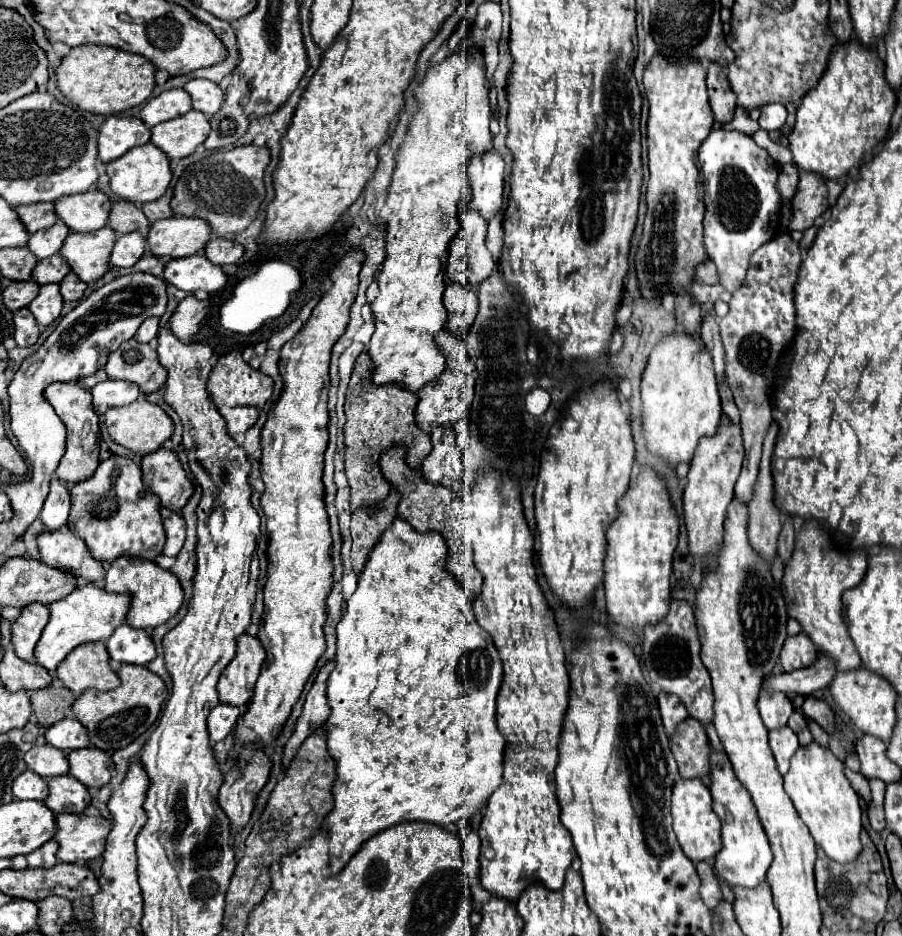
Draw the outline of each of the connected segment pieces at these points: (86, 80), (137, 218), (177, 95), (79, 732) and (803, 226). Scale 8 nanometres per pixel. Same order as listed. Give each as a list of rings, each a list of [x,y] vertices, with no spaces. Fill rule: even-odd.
[[[107,45],[73,47],[57,67],[57,87],[81,109],[97,115],[115,115],[145,103],[155,89],[157,67],[135,53],[113,49]]]
[[[119,201],[113,205],[111,215],[109,215],[109,225],[111,229],[121,237],[131,231],[139,231],[149,225],[147,217],[143,215],[141,209],[137,209],[131,201]]]
[[[169,89],[161,93],[159,97],[151,99],[143,109],[141,109],[141,119],[145,125],[153,127],[157,123],[181,117],[193,109],[191,97],[185,89]]]
[[[69,715],[67,719],[49,727],[47,733],[45,733],[45,739],[47,739],[49,745],[53,745],[61,751],[91,747],[91,741],[87,737],[87,729],[73,715]]]
[[[799,171],[797,193],[791,201],[793,217],[787,229],[807,231],[809,227],[813,227],[815,219],[827,211],[827,207],[827,185],[823,183],[823,179],[815,179],[815,175],[803,175],[803,171]]]

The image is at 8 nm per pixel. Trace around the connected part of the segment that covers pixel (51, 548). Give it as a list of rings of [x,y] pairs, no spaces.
[[[43,531],[37,537],[41,561],[61,571],[71,571],[75,577],[85,581],[103,581],[105,567],[93,559],[85,543],[71,531]]]

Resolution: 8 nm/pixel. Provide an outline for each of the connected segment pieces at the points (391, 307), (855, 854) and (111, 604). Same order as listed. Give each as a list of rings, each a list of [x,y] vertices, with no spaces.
[[[471,45],[465,51],[457,51],[447,57],[441,65],[429,67],[423,83],[415,89],[415,97],[419,101],[419,111],[415,113],[407,139],[397,153],[397,167],[387,197],[387,205],[391,209],[387,221],[387,253],[377,277],[379,295],[371,303],[375,313],[375,333],[367,345],[367,353],[375,363],[373,383],[399,383],[413,393],[433,381],[445,367],[445,357],[435,341],[435,333],[443,329],[447,321],[447,313],[443,309],[445,263],[449,257],[449,243],[459,231],[457,201],[461,199],[461,190],[471,190],[467,175],[471,155],[493,147],[489,133],[491,105],[489,91],[485,89],[481,49]]]
[[[811,743],[811,747],[801,747],[791,761],[789,773],[785,775],[785,791],[791,797],[799,817],[809,827],[815,843],[825,851],[831,861],[839,865],[849,865],[861,857],[863,845],[859,835],[863,825],[859,797],[843,775],[843,763],[835,759],[829,749],[817,743]]]
[[[85,583],[83,587],[77,587],[67,599],[49,605],[51,619],[37,643],[35,663],[43,665],[49,673],[55,673],[57,665],[75,647],[85,643],[95,643],[95,641],[105,643],[111,637],[111,633],[125,623],[129,607],[131,607],[131,597],[127,593],[111,593],[103,587],[97,587],[95,583]]]

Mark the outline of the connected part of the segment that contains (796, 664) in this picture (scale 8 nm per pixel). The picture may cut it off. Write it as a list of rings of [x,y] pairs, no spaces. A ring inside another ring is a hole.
[[[805,633],[789,637],[781,649],[781,665],[785,671],[811,667],[817,659],[817,649]]]

